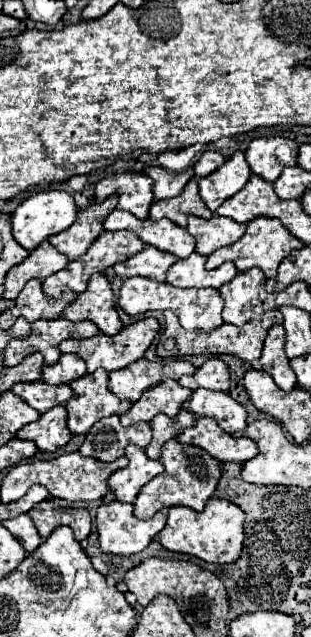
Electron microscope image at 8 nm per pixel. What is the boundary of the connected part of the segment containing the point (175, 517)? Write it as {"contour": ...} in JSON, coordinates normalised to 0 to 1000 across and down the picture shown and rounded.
{"contour":[[[675,783],[650,805],[598,796],[540,802],[540,821],[521,830],[514,852],[559,868],[598,868],[662,884],[752,884],[772,874],[785,852],[785,802],[727,783]]]}

